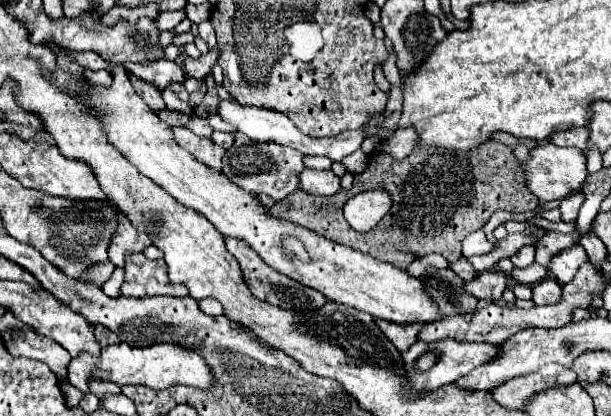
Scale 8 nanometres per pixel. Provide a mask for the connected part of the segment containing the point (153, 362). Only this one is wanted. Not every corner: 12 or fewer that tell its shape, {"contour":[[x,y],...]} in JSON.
{"contour":[[121,342],[99,358],[71,360],[67,380],[89,392],[91,378],[153,390],[213,388],[193,348]]}

